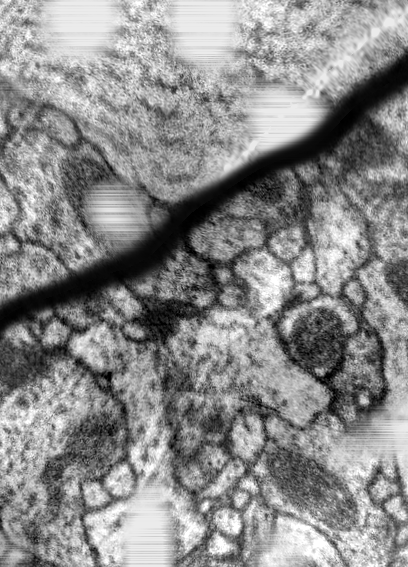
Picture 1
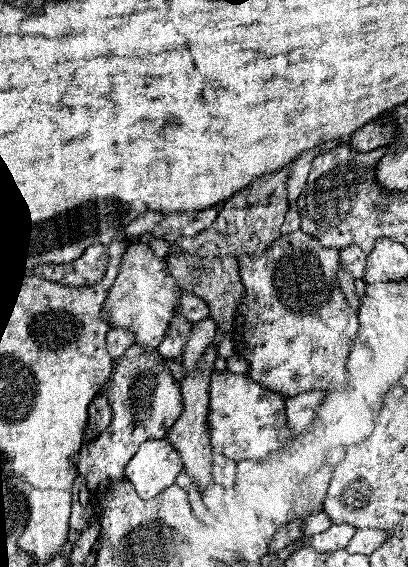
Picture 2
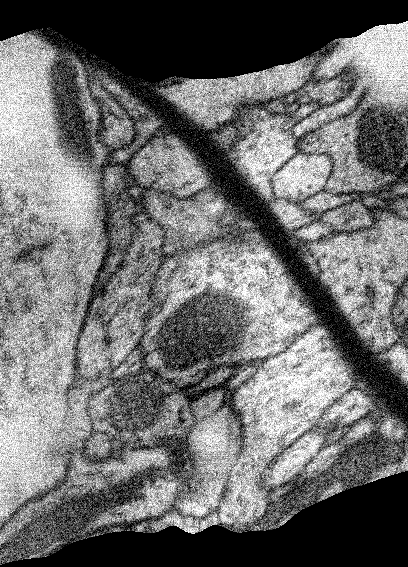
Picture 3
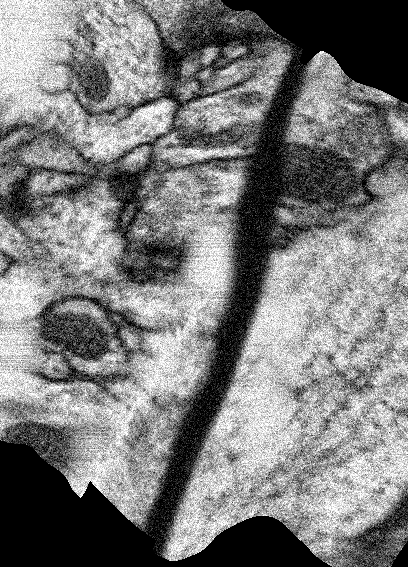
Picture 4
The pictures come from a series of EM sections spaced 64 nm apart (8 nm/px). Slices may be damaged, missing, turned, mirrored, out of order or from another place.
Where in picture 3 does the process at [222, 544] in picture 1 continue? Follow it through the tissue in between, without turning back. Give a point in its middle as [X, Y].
[363, 275]

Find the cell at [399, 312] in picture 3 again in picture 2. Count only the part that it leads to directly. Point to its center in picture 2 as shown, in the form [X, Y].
[290, 532]

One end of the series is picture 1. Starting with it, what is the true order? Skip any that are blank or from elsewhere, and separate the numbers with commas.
1, 4, 2, 3

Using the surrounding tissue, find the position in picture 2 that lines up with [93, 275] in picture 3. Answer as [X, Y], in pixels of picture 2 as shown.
[214, 196]

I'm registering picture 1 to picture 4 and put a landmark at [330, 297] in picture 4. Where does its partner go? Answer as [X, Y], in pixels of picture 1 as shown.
[194, 147]

